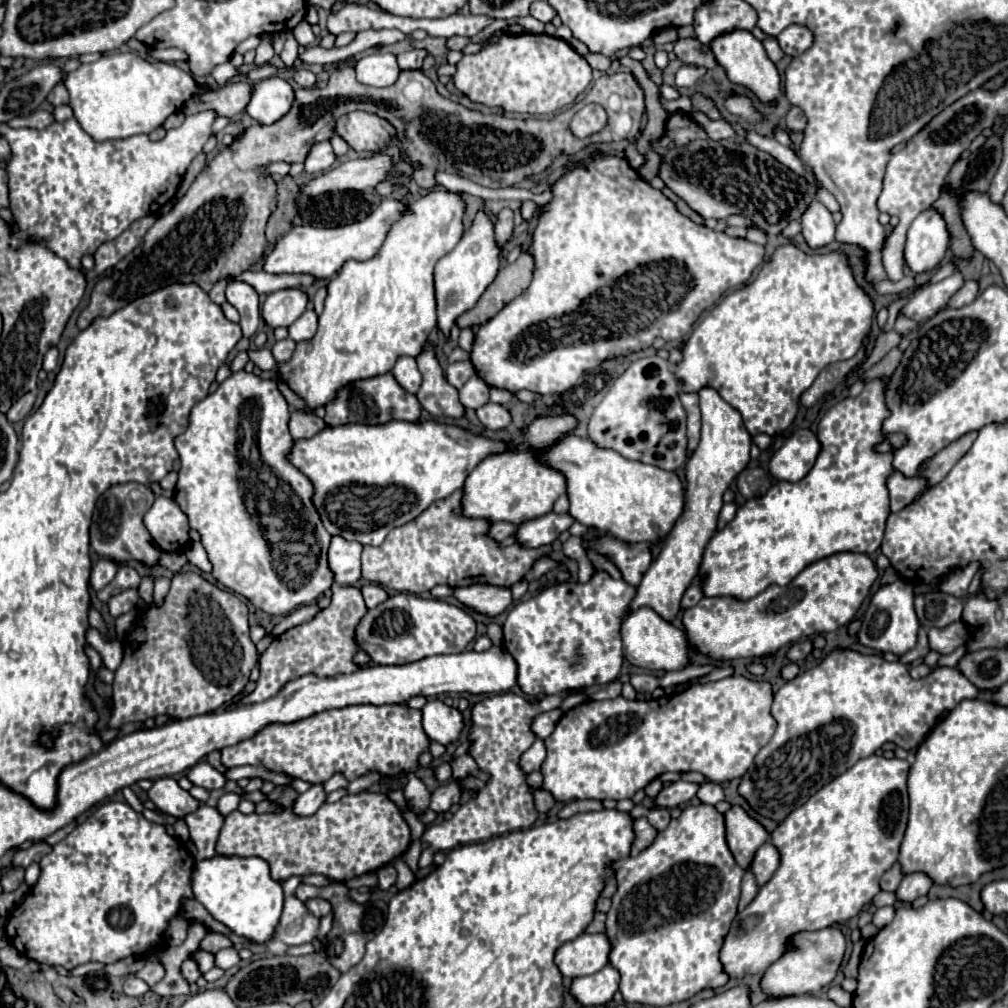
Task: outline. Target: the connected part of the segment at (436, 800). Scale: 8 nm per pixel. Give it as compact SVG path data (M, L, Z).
M452 780L444 786L440 786L438 790L432 792L432 800L430 800L430 810L434 810L436 814L448 812L452 804L456 804L460 800L460 786Z

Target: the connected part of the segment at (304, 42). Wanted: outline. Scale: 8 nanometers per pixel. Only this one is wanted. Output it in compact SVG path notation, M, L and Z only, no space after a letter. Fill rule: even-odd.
M302 20L302 24L298 24L298 28L292 30L292 34L296 36L298 44L304 46L304 48L308 48L308 46L312 46L316 42L316 36L314 36L314 32L312 32L312 28L310 28L310 24L306 20Z

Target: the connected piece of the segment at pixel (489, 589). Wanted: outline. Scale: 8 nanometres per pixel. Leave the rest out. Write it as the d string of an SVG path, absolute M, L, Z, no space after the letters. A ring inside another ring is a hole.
M472 584L464 588L454 588L454 596L464 606L470 606L488 616L496 616L512 604L510 588L492 586L492 584Z

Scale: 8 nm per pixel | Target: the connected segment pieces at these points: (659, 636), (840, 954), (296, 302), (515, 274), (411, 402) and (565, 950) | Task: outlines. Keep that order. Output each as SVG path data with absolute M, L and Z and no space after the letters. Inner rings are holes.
M640 608L638 612L628 612L622 622L622 642L624 642L624 656L630 664L646 670L684 670L690 664L690 642L686 634L672 626L670 622L662 620L654 610Z
M824 928L818 932L802 932L802 934L794 936L794 944L798 946L798 950L782 956L782 960L774 962L764 974L762 988L766 992L770 992L772 996L802 996L802 994L818 992L822 986L828 986L836 978L836 972L838 972L838 968L844 960L844 954L846 954L846 938L842 936L842 932L838 928Z
M284 288L278 292L268 294L264 306L262 306L262 318L268 326L290 326L308 304L308 294L298 288Z
M522 252L514 264L502 266L496 280L486 288L478 304L460 316L456 320L456 326L462 330L462 328L476 328L486 324L510 300L514 300L528 288L532 270L534 270L534 260L530 260L528 252Z
M392 372L366 378L366 380L356 380L352 384L346 384L344 388L338 390L336 398L326 404L326 424L328 426L340 426L340 424L384 424L388 420L408 420L416 422L420 418L420 402L414 394L406 392L392 376Z
M580 934L556 950L554 964L566 978L588 976L608 964L610 944L606 934Z

